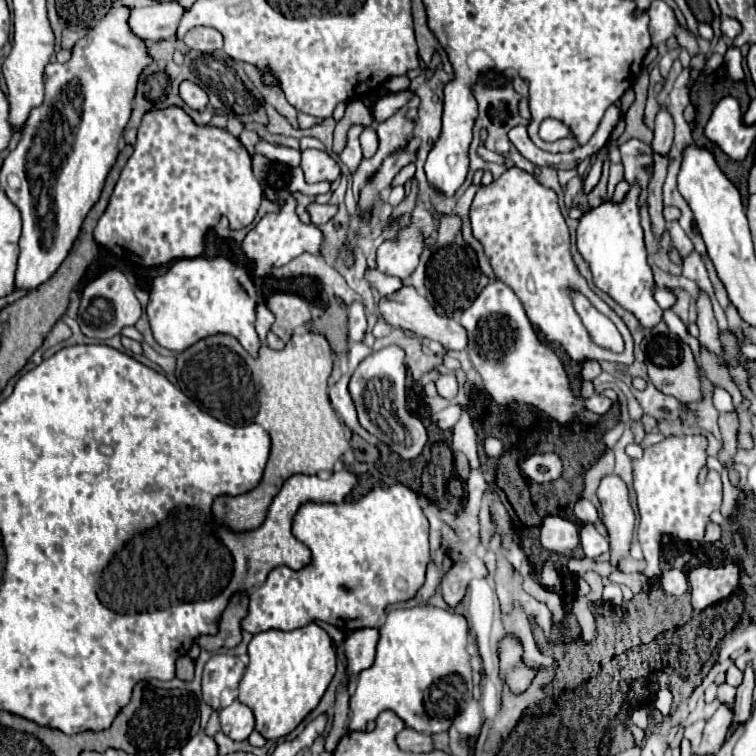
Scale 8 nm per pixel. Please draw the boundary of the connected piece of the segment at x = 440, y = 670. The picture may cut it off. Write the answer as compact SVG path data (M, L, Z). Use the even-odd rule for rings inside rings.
M436 606L390 610L380 626L376 660L372 668L364 670L358 676L356 692L350 698L350 712L352 712L350 730L362 732L366 730L366 722L374 720L384 710L392 710L406 722L406 726L418 732L424 734L446 732L452 720L460 714L460 710L466 708L466 704L472 700L472 668L466 644L468 644L468 624L466 618L456 612L442 610Z

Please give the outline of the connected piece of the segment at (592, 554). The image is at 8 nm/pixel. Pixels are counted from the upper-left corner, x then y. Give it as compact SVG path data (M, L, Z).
M584 524L584 528L580 530L580 544L588 558L596 558L608 552L608 540L592 524Z

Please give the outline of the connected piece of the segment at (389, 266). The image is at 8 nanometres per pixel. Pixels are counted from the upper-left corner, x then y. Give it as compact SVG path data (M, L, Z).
M422 204L414 206L406 224L402 224L400 218L390 218L390 230L396 232L396 238L380 244L376 258L378 270L406 280L420 262L424 240L432 236L436 228L432 212Z

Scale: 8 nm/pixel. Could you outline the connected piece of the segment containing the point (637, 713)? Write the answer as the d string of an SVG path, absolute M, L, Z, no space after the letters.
M637 708L638 710L633 711L631 719L633 723L639 728L643 729L645 732L649 728L649 713L643 708Z

